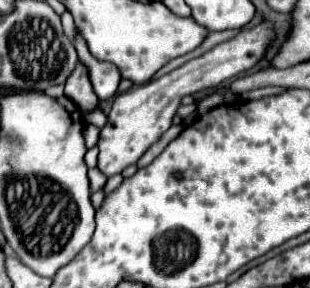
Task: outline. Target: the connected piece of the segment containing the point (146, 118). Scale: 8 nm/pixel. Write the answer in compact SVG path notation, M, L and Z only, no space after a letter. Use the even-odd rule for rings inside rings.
M259 22L253 28L241 30L231 40L217 44L203 56L193 58L187 64L175 68L173 72L169 72L157 80L151 80L143 86L133 86L131 90L119 94L107 116L109 120L99 134L99 142L97 142L99 170L105 176L113 176L113 174L123 172L123 168L135 164L141 158L141 154L153 142L157 142L159 136L171 126L171 120L185 94L195 94L195 92L213 88L213 86L221 84L223 80L229 80L229 78L237 76L239 72L253 68L265 56L267 48L273 40L275 40L275 24Z

